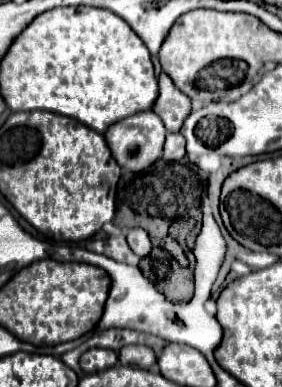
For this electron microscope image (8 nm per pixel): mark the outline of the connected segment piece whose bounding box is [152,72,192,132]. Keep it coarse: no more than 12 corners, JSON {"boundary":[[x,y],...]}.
{"boundary":[[160,74],[156,106],[168,132],[178,132],[192,112],[190,98]]}

